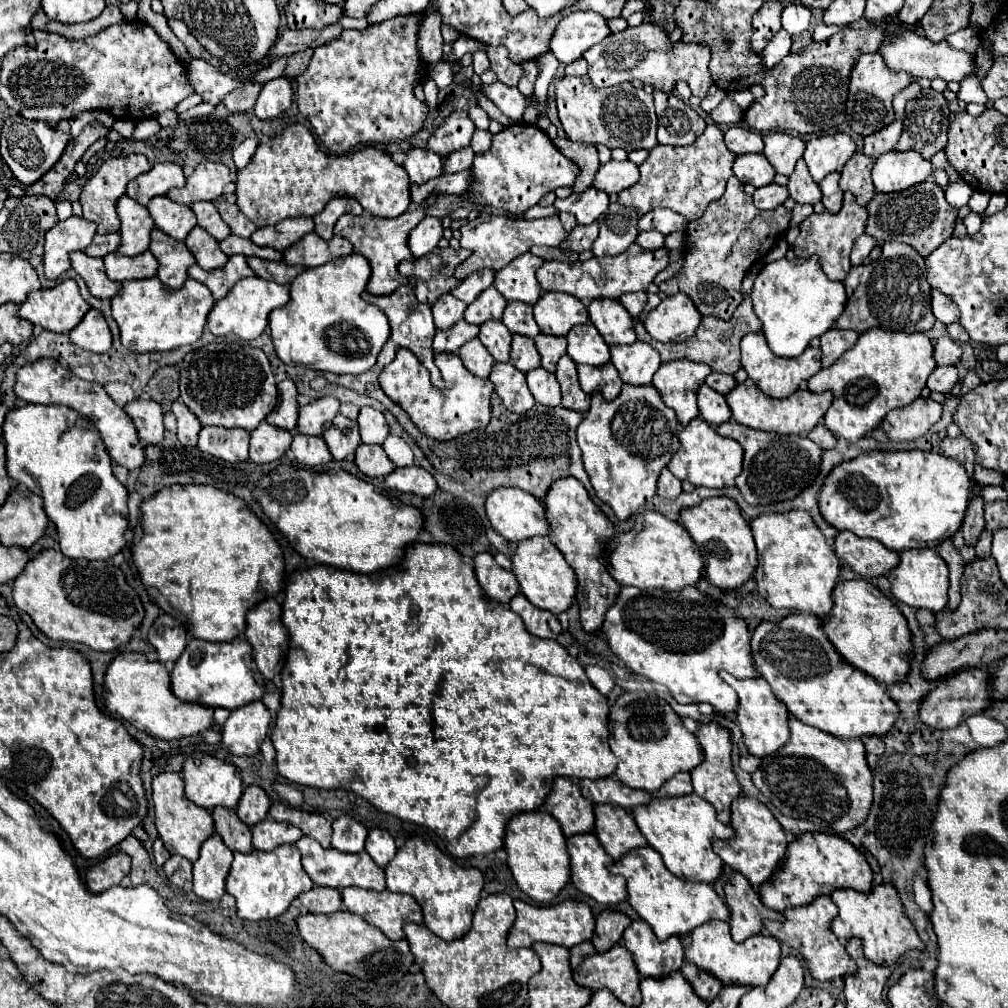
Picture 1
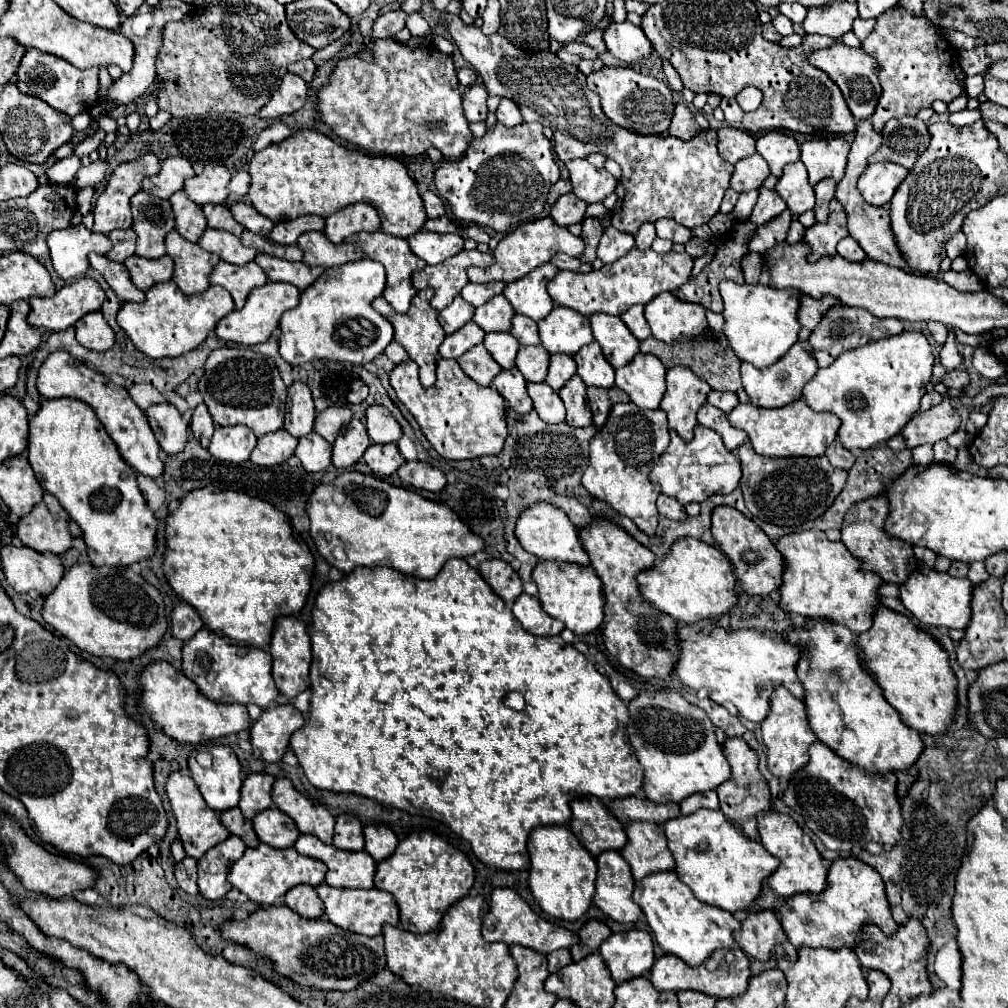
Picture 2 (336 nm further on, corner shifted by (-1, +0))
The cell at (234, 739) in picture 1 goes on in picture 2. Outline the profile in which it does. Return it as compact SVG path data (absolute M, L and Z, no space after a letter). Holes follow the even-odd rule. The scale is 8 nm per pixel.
M291 704L263 710L251 726L253 754L265 762L277 762L289 748L289 736L303 726L303 714Z

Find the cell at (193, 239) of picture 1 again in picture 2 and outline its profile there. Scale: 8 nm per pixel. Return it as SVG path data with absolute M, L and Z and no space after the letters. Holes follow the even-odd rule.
M207 228L201 234L197 244L207 252L217 254L223 262L229 262L229 264L247 264L257 254L255 248L241 246L237 236L233 236L233 234L225 232L225 230L215 230L215 228Z

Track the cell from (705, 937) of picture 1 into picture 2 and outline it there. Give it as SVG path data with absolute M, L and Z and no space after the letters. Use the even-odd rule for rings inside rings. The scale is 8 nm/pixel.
M733 946L731 950L715 950L715 954L711 954L711 958L707 958L707 962L703 962L703 966L699 968L687 966L679 956L665 954L651 968L649 980L657 990L673 990L673 992L697 990L715 998L733 998L737 994L743 994L743 990L747 990L751 978L749 966L751 960L747 958L747 954L743 954L743 950L739 950L739 946Z

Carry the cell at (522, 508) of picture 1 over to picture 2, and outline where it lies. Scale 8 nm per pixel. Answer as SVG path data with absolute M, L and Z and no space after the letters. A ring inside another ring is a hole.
M535 502L529 508L525 508L517 520L515 526L515 536L519 544L533 556L541 560L561 560L561 562L571 562L571 564L581 564L589 566L589 558L585 550L581 548L577 540L577 528L569 522L567 514L553 504L547 502Z

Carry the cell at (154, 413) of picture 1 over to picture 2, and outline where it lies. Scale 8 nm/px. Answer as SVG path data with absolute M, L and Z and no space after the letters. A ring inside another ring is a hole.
M153 404L151 408L145 410L149 426L159 442L159 446L167 452L167 454L177 454L185 448L187 444L187 424L181 420L179 410L169 404Z

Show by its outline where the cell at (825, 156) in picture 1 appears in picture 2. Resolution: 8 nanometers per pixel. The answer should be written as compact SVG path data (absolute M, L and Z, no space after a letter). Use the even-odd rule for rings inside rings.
M817 137L801 144L801 162L809 170L809 182L815 186L825 178L839 182L845 174L851 144L843 137Z

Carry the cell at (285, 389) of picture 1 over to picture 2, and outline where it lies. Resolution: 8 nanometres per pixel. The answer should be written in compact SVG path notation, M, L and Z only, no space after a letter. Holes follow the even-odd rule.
M293 382L287 390L287 396L289 396L289 412L285 430L295 438L307 436L307 432L313 430L313 420L315 420L311 390L303 382Z

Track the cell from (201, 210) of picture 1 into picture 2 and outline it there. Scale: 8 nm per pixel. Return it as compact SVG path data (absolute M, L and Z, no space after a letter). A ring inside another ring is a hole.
M205 204L203 206L203 212L205 212L205 218L207 218L207 224L211 228L219 228L219 230L227 230L235 236L241 236L241 232L245 230L239 222L235 222L235 218L231 216L229 208L223 206L223 204Z

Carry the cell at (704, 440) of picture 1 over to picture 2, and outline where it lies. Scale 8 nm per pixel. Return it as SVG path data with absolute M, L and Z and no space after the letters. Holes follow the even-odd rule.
M697 426L691 442L679 438L679 434L671 432L671 442L667 450L661 454L659 462L651 470L651 482L661 486L663 494L679 500L681 504L703 502L711 494L731 494L741 480L739 458L725 448L721 436L707 426Z

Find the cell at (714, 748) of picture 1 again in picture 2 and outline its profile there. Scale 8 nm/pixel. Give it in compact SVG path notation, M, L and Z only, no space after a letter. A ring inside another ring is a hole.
M727 738L727 740L723 742L723 752L725 752L729 764L731 764L731 778L717 788L721 812L723 812L733 824L739 824L739 828L741 828L747 836L751 836L753 840L759 840L755 814L761 812L761 810L769 810L769 808L771 808L771 792L769 792L769 788L767 788L765 778L763 778L761 772L757 770L757 754L755 754L755 750L751 750L751 748L747 746L747 742L743 742L743 738Z

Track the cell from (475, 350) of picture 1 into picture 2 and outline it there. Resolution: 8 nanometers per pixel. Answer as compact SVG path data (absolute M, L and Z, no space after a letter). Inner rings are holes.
M481 344L467 350L457 362L463 368L463 372L481 386L489 386L491 380L501 372L501 366Z

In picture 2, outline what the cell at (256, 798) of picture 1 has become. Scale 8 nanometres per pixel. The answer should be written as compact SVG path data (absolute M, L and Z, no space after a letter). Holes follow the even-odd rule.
M249 774L241 786L239 810L247 820L253 820L259 812L271 806L271 786L275 778L269 774Z

